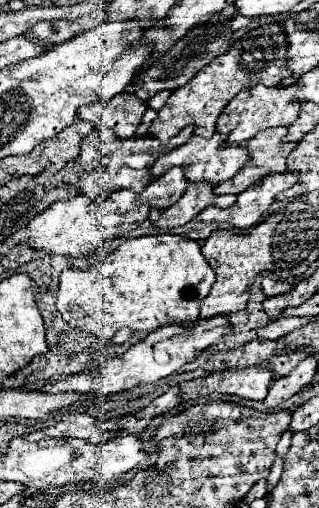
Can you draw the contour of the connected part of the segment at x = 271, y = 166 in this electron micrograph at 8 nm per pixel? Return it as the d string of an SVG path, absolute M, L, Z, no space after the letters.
M267 128L247 142L251 160L231 178L217 184L215 194L239 194L259 182L267 174L285 172L287 156L297 146L295 142L283 142L287 128Z

